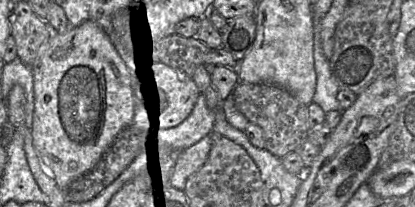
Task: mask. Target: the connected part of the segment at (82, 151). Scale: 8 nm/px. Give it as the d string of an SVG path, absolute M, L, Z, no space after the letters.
M85 21L63 33L50 36L40 47L38 55L31 65L31 70L33 74L34 109L30 132L33 149L37 155L42 171L55 181L58 188L61 190L66 189L75 179L90 170L98 162L117 134L131 123L134 105L128 88L128 75L130 71L123 63L106 34L93 21Z

